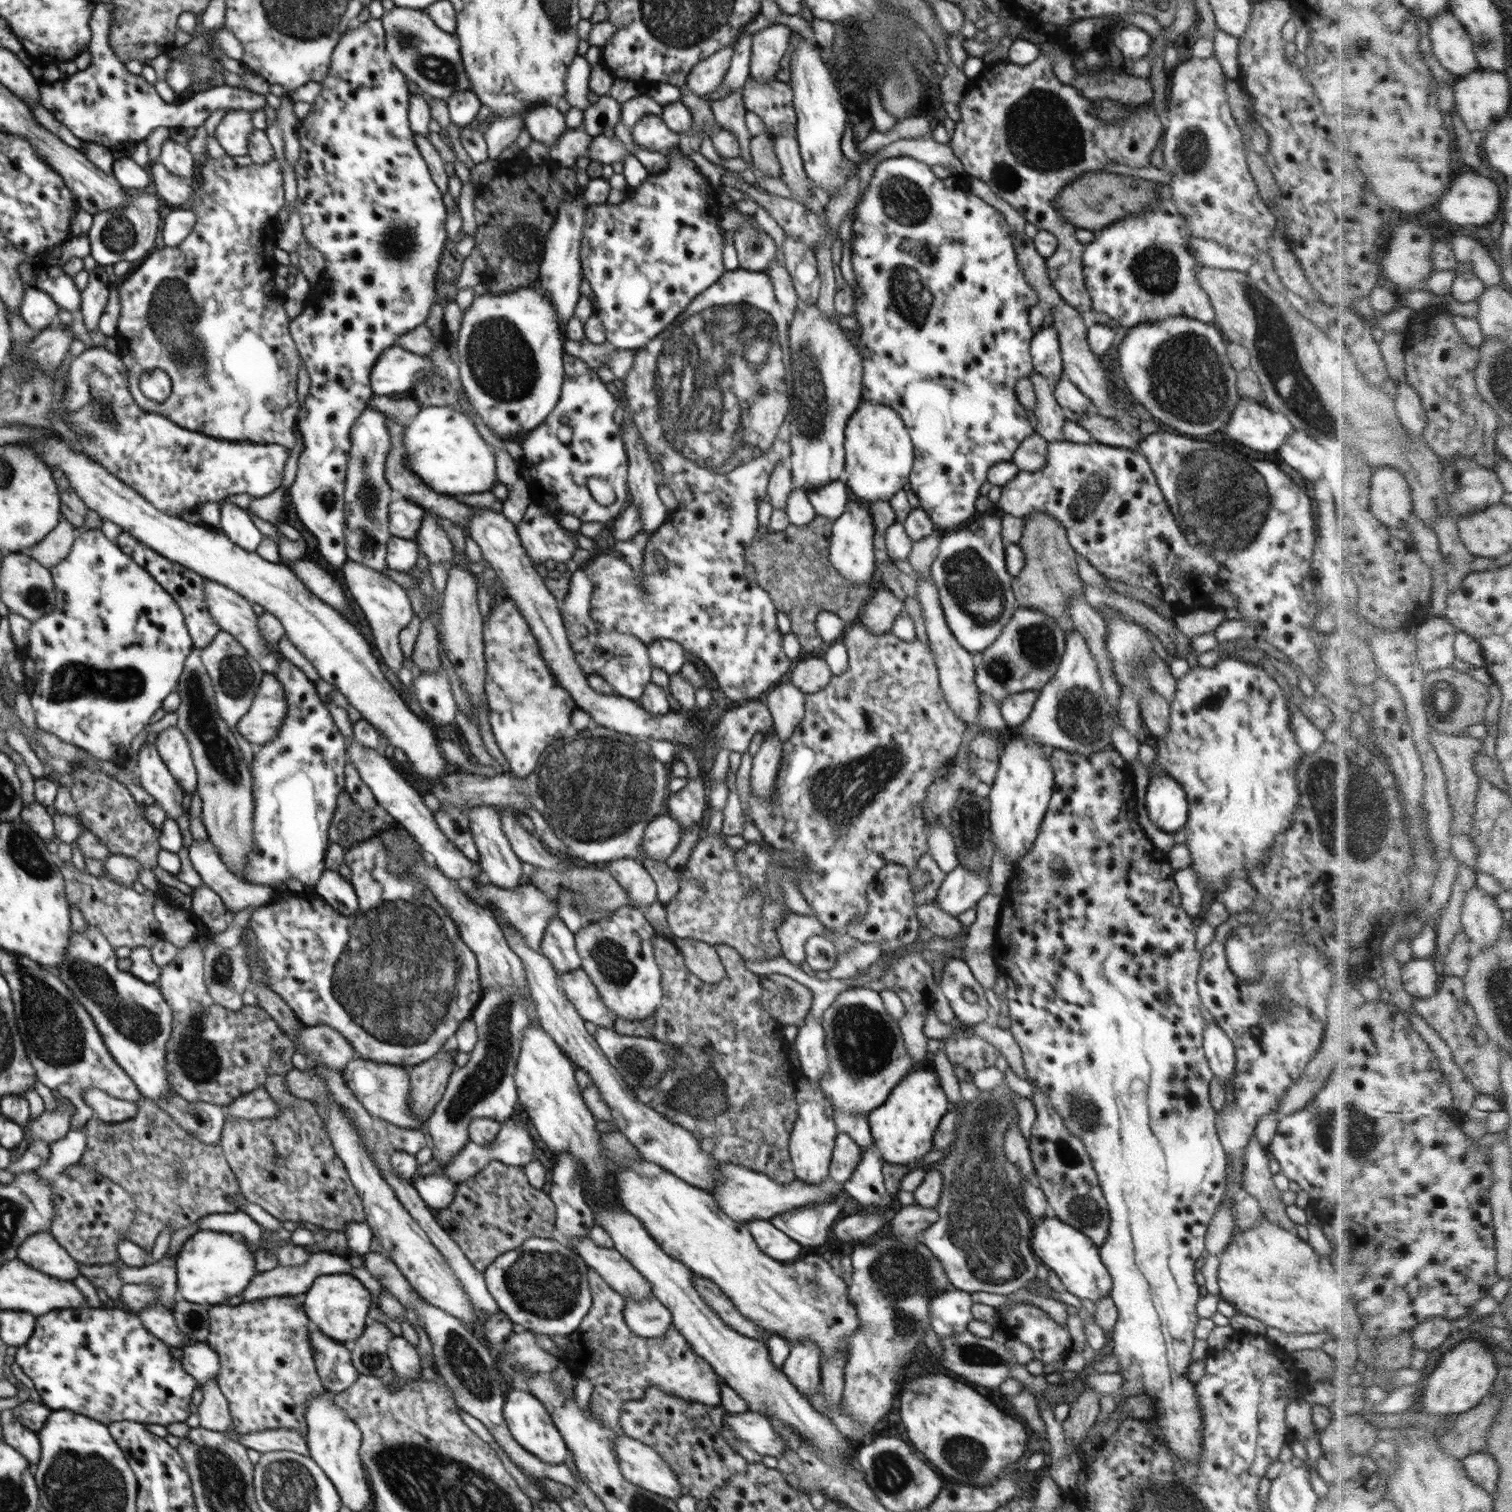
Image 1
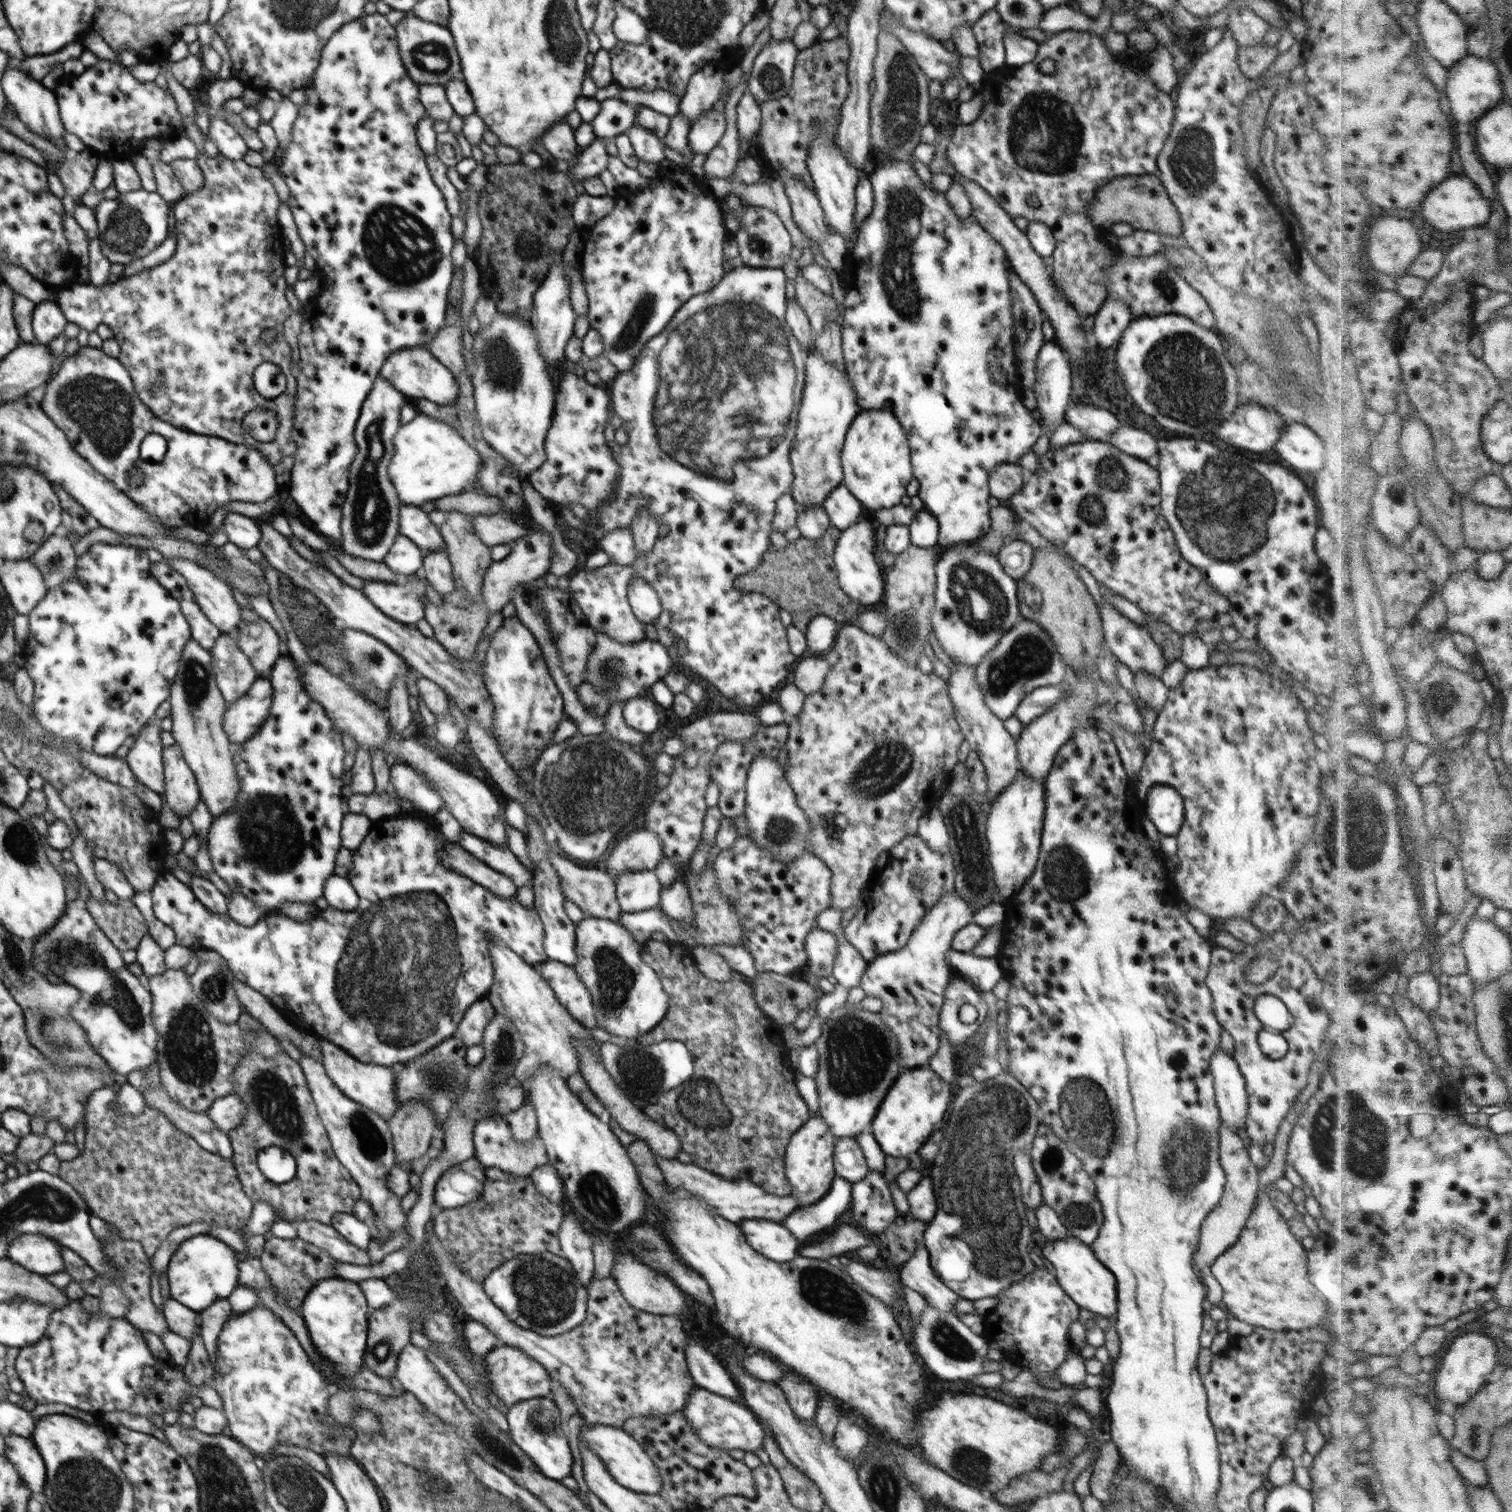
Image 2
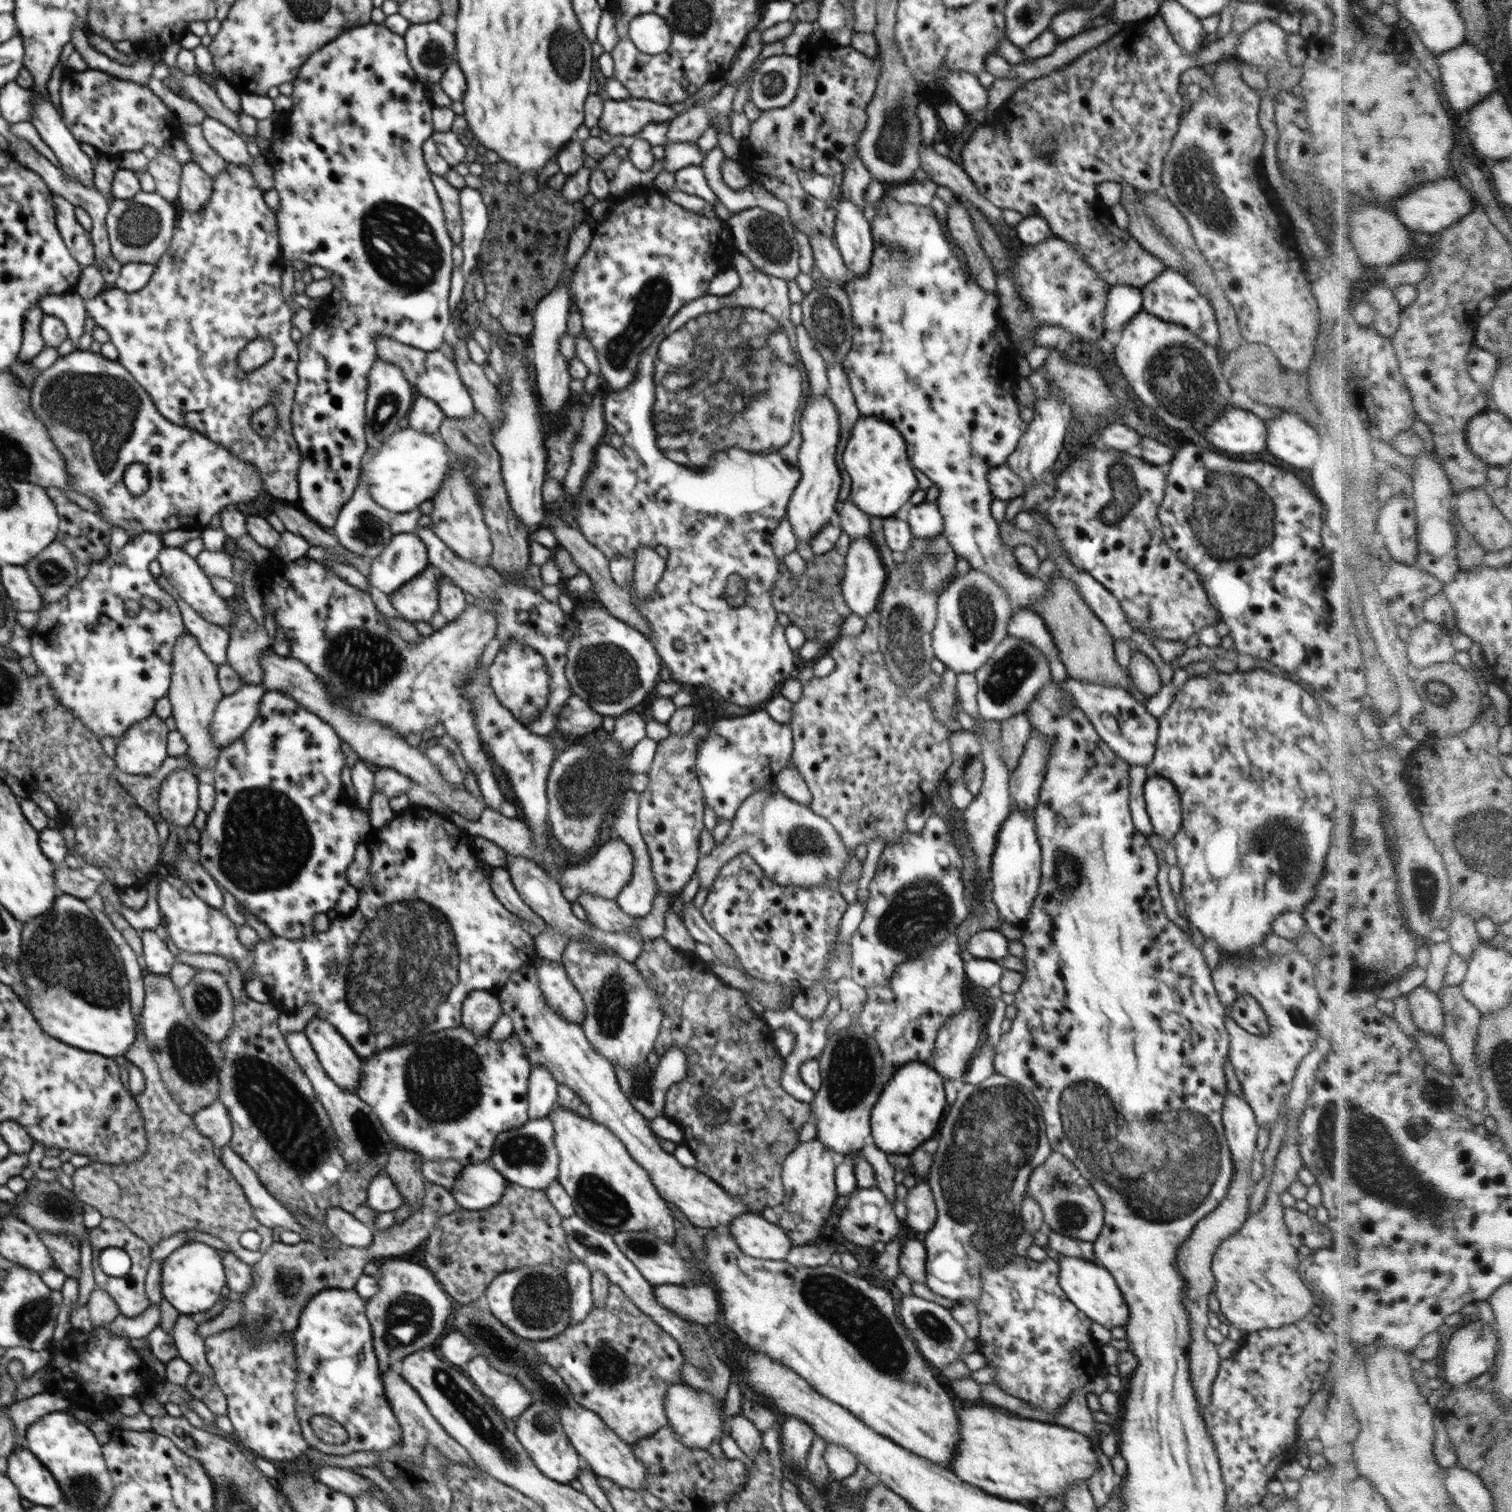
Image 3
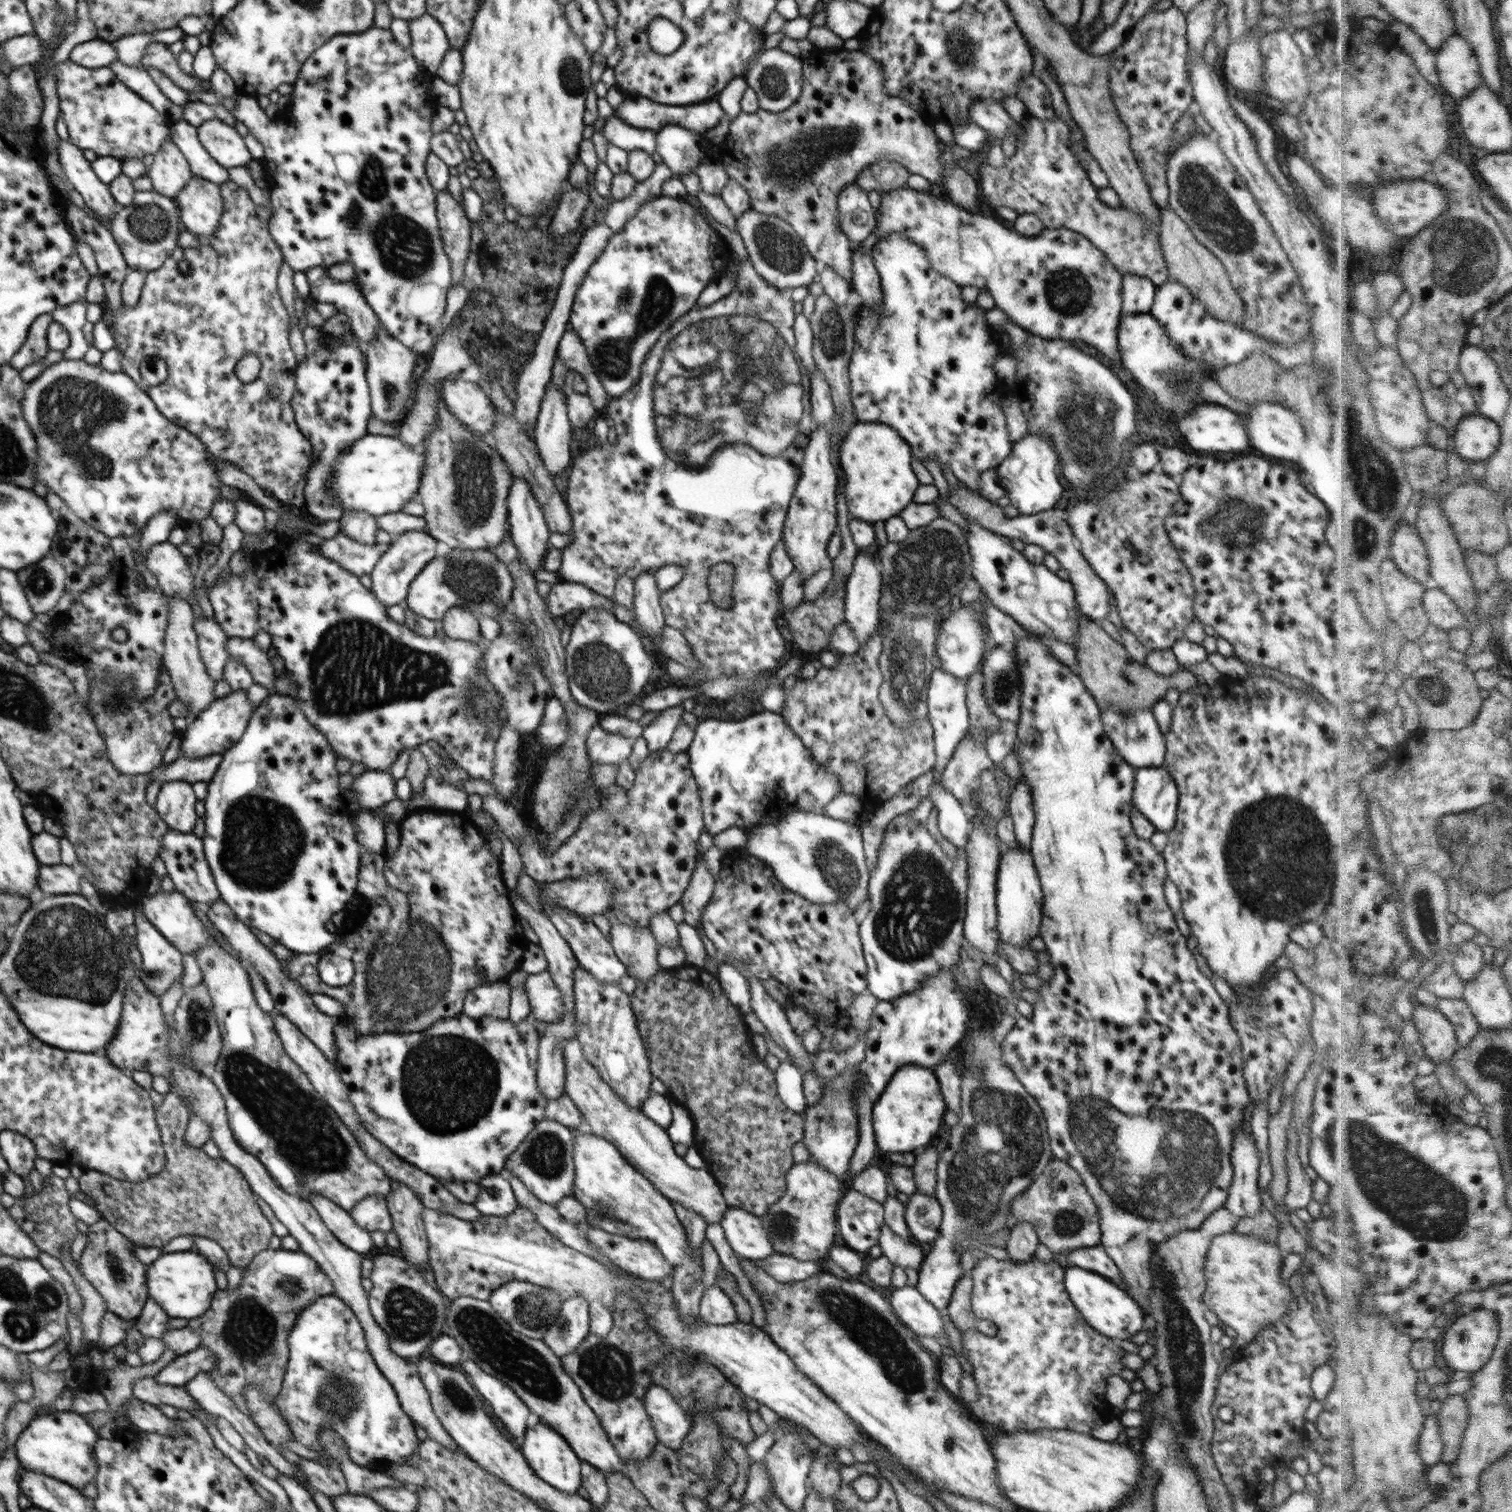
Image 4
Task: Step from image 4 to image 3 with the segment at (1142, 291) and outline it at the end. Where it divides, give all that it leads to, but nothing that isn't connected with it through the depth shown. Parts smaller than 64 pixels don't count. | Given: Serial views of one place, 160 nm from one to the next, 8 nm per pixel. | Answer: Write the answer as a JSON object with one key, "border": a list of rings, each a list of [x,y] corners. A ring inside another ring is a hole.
{"border":[[[1127,284],[1111,287],[1104,319],[1105,332],[1120,330],[1142,310],[1143,296],[1139,288]]]}

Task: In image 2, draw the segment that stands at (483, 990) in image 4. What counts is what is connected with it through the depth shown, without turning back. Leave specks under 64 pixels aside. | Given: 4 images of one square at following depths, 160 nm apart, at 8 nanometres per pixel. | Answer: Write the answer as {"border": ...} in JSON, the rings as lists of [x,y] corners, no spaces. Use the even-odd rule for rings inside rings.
{"border":[[[484,996],[472,1003],[464,1013],[454,1032],[455,1038],[462,1040],[467,1048],[478,1046],[483,1042],[484,1031],[495,1015],[494,1007],[489,999]]]}

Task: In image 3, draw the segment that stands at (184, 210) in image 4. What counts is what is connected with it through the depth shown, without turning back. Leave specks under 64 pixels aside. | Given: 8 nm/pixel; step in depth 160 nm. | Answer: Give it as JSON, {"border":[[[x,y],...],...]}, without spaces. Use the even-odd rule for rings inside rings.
{"border":[[[191,161],[183,164],[176,205],[179,210],[198,213],[211,199],[213,178],[204,172],[200,165]]]}

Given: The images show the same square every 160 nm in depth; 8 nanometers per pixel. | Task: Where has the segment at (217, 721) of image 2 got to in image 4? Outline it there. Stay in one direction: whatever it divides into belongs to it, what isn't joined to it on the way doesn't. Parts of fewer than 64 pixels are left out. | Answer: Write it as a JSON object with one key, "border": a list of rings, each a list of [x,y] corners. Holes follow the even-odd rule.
{"border":[[[164,595],[164,599],[168,601],[168,626],[166,626],[166,638],[164,638],[163,664],[167,668],[171,681],[173,682],[176,698],[182,702],[182,706],[188,706],[189,716],[186,719],[191,722],[200,712],[210,707],[214,703],[214,687],[216,680],[212,680],[207,675],[206,665],[200,656],[198,648],[197,635],[193,625],[195,616],[193,609],[186,600],[174,598],[174,596]]]}

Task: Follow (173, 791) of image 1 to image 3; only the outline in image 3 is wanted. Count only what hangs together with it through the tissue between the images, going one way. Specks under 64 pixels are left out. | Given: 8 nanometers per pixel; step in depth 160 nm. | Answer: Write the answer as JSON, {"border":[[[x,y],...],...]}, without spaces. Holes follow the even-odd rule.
{"border":[[[152,713],[147,719],[128,729],[117,740],[114,764],[126,774],[151,775],[169,756],[166,753],[168,732],[164,719],[161,719],[156,713]]]}

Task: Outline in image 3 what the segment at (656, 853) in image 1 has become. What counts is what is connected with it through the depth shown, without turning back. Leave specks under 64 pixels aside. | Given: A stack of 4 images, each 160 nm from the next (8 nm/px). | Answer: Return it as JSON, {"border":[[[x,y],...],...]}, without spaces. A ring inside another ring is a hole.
{"border":[[[614,838],[603,845],[598,845],[590,859],[586,858],[578,865],[564,869],[561,874],[561,891],[571,903],[578,903],[579,896],[585,892],[612,900],[628,884],[632,871],[633,852],[622,839]]]}

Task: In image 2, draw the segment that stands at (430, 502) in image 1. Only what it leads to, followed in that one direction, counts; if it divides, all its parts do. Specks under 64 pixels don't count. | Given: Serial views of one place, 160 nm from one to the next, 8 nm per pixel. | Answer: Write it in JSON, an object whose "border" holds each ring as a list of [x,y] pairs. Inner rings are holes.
{"border":[[[502,513],[471,515],[477,535],[490,547],[513,542],[529,532],[524,523],[507,519]]]}

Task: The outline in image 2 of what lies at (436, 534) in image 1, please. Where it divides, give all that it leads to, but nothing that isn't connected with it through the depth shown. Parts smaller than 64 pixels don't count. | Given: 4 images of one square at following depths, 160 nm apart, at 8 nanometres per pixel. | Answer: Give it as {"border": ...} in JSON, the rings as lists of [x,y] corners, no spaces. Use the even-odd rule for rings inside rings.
{"border":[[[446,545],[439,552],[428,552],[422,561],[422,573],[440,595],[454,592],[454,576]]]}

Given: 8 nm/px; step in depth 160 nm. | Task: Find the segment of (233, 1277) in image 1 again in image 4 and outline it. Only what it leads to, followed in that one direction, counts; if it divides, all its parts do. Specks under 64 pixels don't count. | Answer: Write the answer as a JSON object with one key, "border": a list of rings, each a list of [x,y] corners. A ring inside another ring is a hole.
{"border":[[[169,1252],[160,1255],[147,1267],[147,1287],[149,1298],[153,1298],[168,1314],[169,1319],[199,1318],[210,1308],[217,1291],[214,1265],[199,1252]]]}

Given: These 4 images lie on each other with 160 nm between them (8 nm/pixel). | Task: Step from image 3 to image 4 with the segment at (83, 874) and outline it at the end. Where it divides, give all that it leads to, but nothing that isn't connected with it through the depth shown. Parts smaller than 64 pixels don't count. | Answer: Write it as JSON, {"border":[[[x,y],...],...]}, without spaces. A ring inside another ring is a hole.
{"border":[[[61,862],[56,865],[43,865],[40,868],[39,888],[46,895],[80,893],[79,869]]]}

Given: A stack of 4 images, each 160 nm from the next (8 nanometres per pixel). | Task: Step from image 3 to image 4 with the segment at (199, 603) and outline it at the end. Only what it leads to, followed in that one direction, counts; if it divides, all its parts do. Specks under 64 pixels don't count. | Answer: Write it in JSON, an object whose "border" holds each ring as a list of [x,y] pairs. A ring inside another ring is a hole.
{"border":[[[168,541],[154,544],[147,554],[145,565],[158,580],[158,589],[164,595],[186,600],[190,606],[191,600],[195,600],[200,606],[189,562],[177,546]]]}

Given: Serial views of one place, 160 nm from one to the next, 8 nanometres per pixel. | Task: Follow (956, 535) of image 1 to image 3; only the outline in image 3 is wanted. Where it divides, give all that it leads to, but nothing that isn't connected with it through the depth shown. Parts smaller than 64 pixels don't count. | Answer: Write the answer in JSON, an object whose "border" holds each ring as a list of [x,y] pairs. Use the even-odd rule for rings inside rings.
{"border":[[[970,568],[965,575],[956,575],[938,593],[937,596],[937,620],[933,630],[933,651],[935,658],[941,660],[947,668],[954,672],[975,673],[991,657],[996,645],[1000,643],[1008,634],[1008,622],[1014,612],[1008,593],[996,583],[992,577],[980,572],[980,570]]]}

